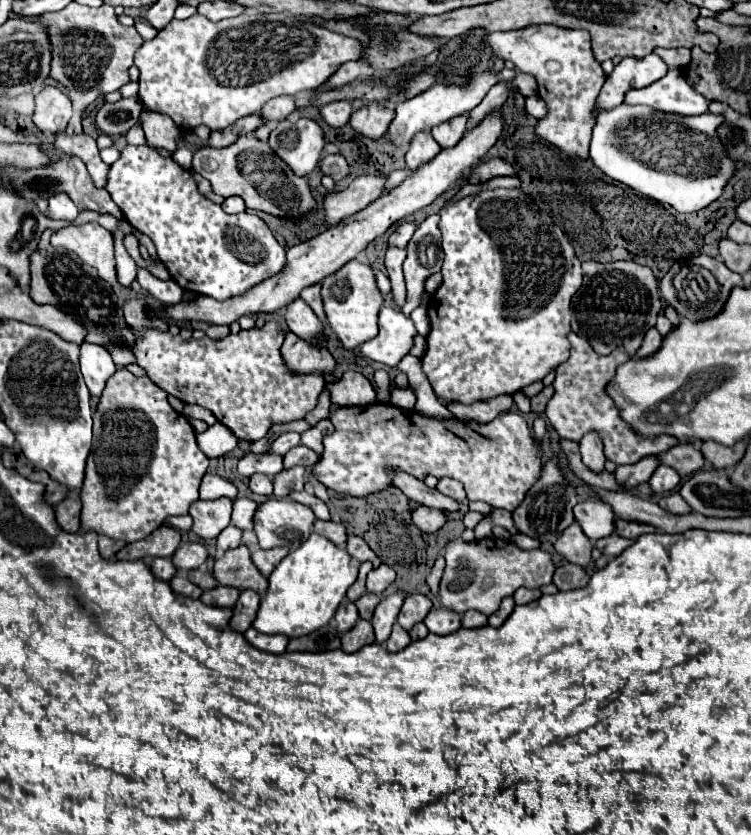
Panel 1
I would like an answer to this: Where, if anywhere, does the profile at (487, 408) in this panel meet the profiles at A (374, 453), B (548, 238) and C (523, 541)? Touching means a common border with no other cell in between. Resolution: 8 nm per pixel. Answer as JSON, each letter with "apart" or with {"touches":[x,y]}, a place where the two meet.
{"A":{"touches":[483,421]},"B":{"touches":[478,400]},"C":"apart"}

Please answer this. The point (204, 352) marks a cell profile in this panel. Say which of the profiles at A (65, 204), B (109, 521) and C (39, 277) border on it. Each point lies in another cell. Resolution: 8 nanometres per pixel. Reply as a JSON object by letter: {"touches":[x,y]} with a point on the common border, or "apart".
{"A":"apart","B":{"touches":[157,385]},"C":{"touches":[132,347]}}

